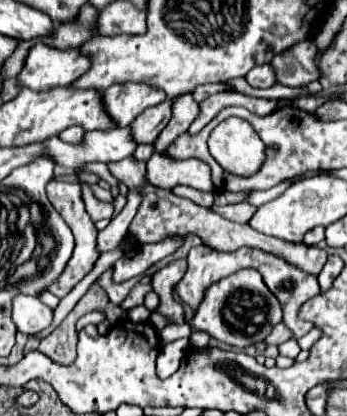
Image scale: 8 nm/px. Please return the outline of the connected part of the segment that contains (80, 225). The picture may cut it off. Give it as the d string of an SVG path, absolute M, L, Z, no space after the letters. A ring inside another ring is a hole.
M52 180L48 184L48 198L50 198L52 206L60 212L60 216L66 220L66 224L70 226L70 230L74 232L74 238L76 238L76 248L74 248L74 254L72 254L66 270L62 272L62 276L58 278L58 282L54 284L54 288L50 288L52 294L56 294L56 296L62 298L94 268L94 262L100 256L100 252L96 250L96 234L98 234L98 230L94 228L94 222L90 220L90 216L88 216L88 212L84 208L84 200L82 200L82 192L80 192L78 184L62 182L62 180Z

